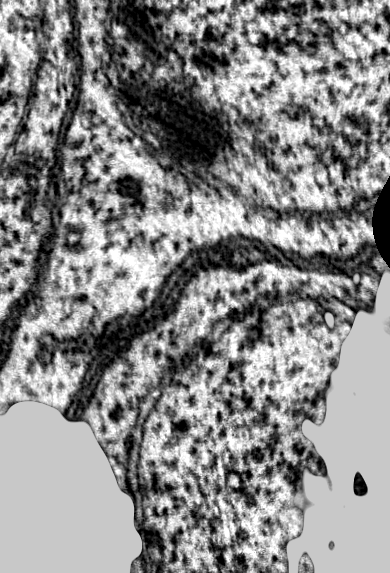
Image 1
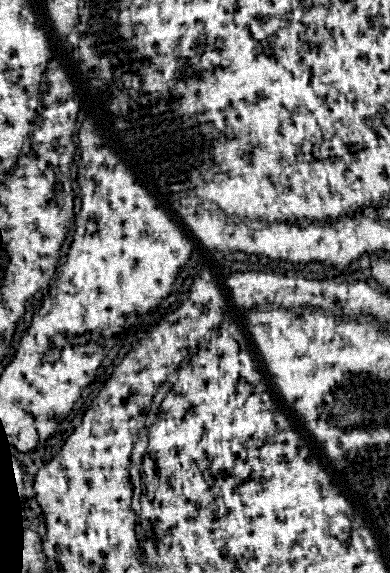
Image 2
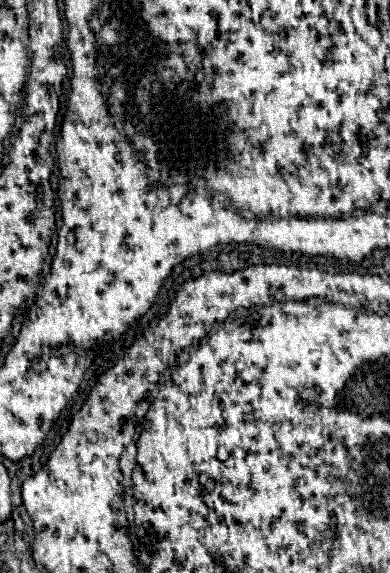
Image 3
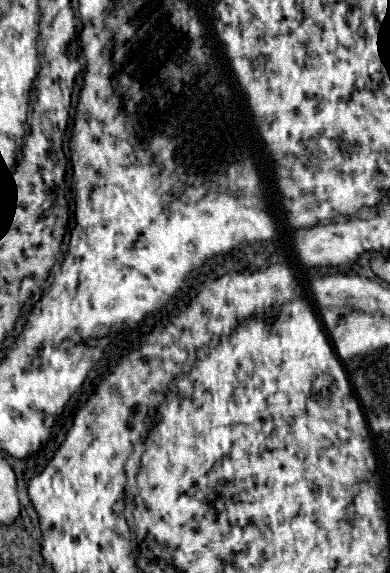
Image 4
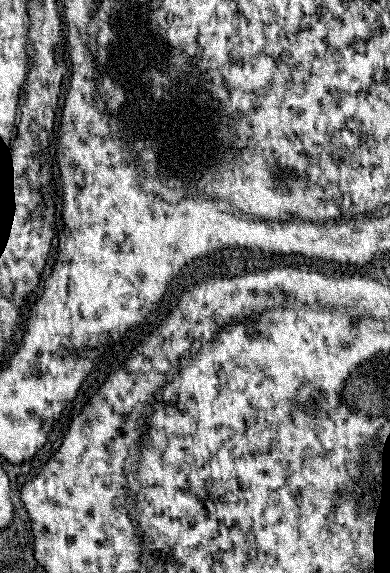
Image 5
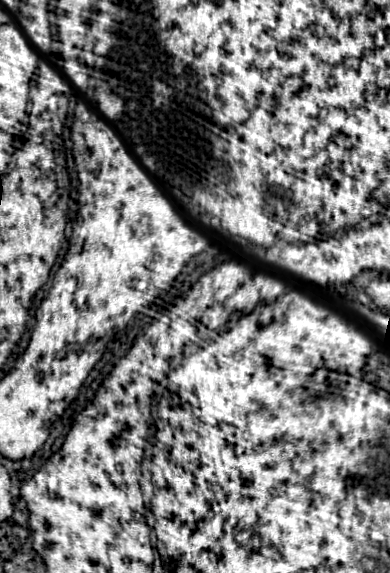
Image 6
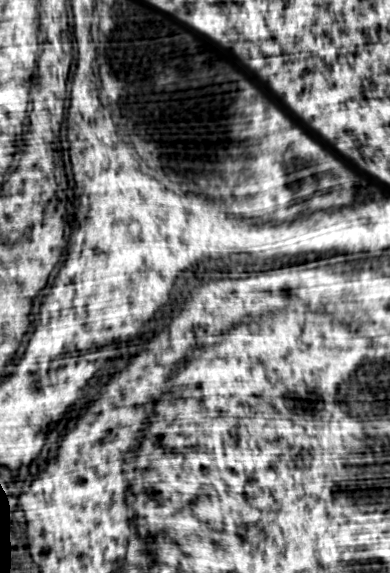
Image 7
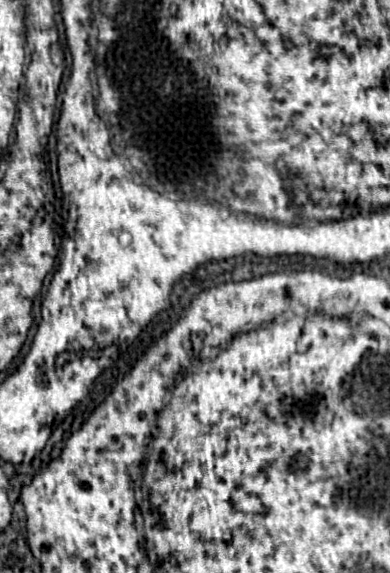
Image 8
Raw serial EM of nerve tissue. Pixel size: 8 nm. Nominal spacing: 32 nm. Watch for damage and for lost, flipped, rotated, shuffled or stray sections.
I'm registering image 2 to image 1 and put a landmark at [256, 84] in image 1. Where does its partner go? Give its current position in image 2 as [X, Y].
[247, 92]

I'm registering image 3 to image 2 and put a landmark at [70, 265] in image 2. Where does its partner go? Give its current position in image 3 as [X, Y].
[53, 276]

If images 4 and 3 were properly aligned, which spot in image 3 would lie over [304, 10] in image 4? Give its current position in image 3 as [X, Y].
[323, 5]

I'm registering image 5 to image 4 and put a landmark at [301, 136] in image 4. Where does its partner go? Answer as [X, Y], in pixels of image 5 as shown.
[326, 128]

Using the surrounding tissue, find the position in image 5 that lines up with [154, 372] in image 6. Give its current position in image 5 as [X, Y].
[151, 386]

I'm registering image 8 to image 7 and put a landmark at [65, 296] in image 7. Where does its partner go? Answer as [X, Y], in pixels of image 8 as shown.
[62, 297]

